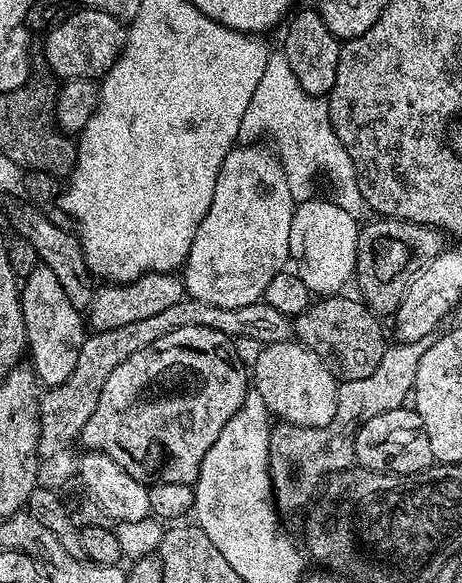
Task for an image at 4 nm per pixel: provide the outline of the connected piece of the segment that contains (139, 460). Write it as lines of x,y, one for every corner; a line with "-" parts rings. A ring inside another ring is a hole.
187,326
178,328
178,332
166,332
162,340
154,340
154,344
142,348
142,352
134,352
126,360
117,362
106,384
102,384
102,396
98,396
94,416
80,429
79,445
84,445
85,451
101,450
110,460
122,464
139,482
192,486
206,452
227,421
242,407
250,391
249,375
240,374
224,347
229,342
227,334
214,328

